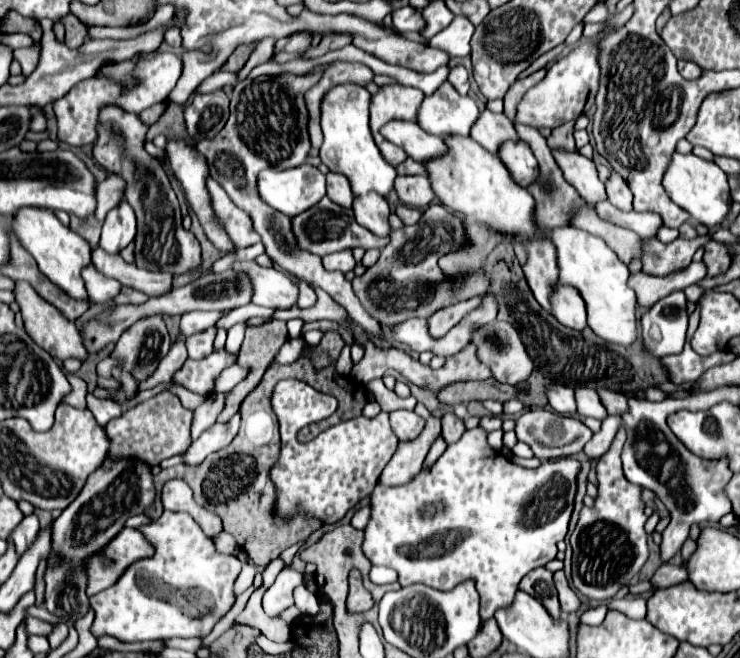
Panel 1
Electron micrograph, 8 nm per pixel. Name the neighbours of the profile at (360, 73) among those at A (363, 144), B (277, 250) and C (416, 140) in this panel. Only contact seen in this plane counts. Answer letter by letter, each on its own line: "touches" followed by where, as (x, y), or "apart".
A: touches (321, 104)
B: touches (307, 111)
C: apart

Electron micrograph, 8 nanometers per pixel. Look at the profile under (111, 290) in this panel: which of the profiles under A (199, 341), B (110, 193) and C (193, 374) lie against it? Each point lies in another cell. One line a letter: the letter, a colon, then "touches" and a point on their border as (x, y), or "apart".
A: apart
B: apart
C: apart

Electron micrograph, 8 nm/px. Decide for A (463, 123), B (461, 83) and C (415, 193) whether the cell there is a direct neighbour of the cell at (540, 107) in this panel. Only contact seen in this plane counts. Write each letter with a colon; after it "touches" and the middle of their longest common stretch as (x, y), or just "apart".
A: apart
B: apart
C: apart

